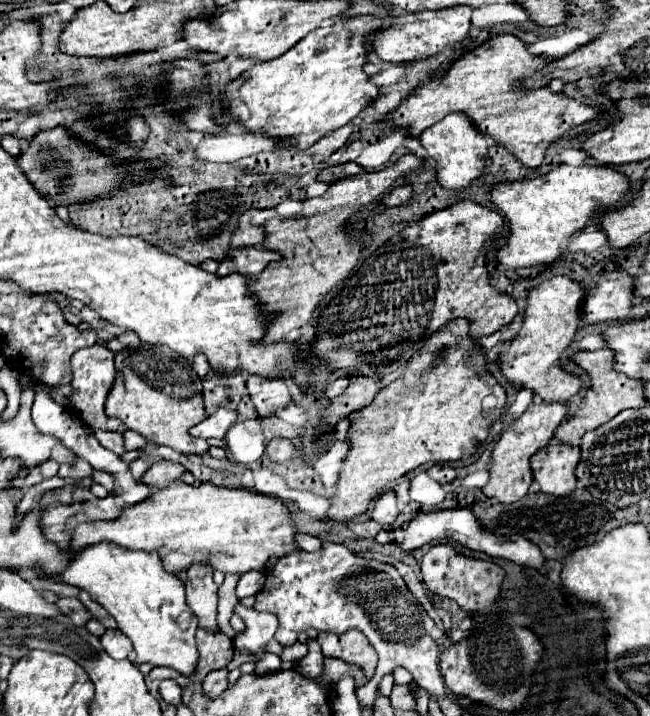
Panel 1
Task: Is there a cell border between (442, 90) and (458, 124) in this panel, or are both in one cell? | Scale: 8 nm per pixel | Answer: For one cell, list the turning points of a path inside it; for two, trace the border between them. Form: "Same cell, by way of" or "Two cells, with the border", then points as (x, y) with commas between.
Two cells, with the border (430, 128), (430, 126), (440, 122), (448, 114), (461, 112), (484, 135)

